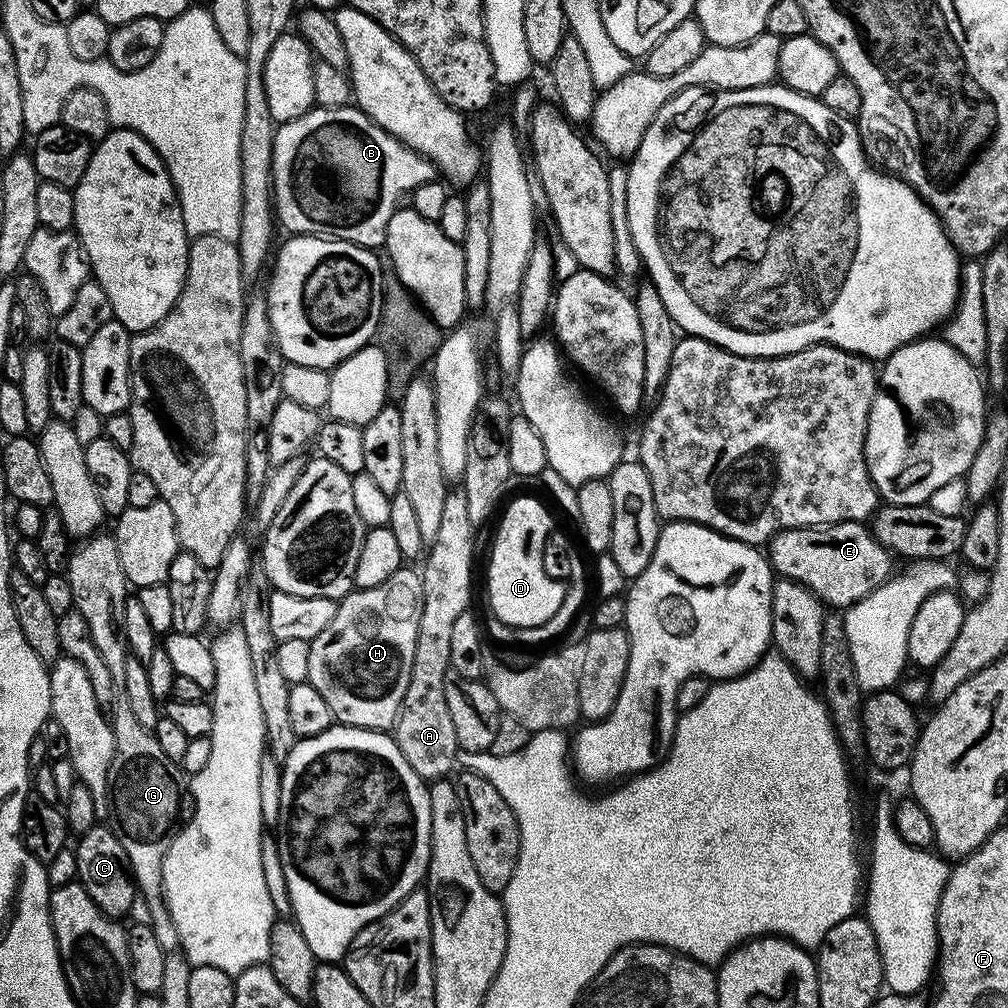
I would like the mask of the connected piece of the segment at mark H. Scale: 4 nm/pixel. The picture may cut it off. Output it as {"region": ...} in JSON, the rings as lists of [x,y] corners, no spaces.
{"region":[[[402,566],[390,578],[386,578],[386,582],[382,582],[373,588],[362,588],[353,590],[339,601],[336,606],[334,618],[326,626],[326,630],[322,630],[322,634],[318,634],[310,641],[310,674],[307,683],[314,686],[314,690],[318,690],[318,694],[322,694],[322,698],[326,698],[333,717],[341,724],[348,724],[351,728],[375,728],[377,730],[388,730],[396,723],[396,715],[400,712],[400,703],[402,698],[406,698],[406,686],[410,686],[410,669],[414,667],[414,646],[418,646],[418,634],[420,633],[420,623],[422,622],[422,606],[424,605],[424,578],[419,571],[416,572],[408,566]]]}

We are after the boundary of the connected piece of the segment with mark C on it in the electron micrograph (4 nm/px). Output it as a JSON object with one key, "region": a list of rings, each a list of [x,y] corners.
{"region":[[[97,824],[79,837],[80,842],[75,845],[79,872],[77,879],[107,916],[121,919],[131,910],[134,900],[137,900],[138,889],[121,840],[109,825],[106,826]]]}

